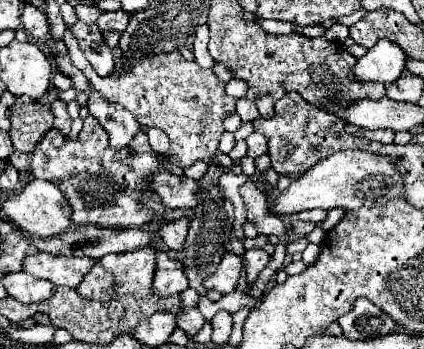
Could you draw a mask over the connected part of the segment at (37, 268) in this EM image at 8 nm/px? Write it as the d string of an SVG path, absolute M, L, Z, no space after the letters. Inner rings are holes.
M36 252L32 256L24 258L24 272L32 274L34 278L50 280L56 286L68 286L76 288L80 284L80 278L88 272L88 266L92 266L94 260L82 256L54 256L46 252Z

